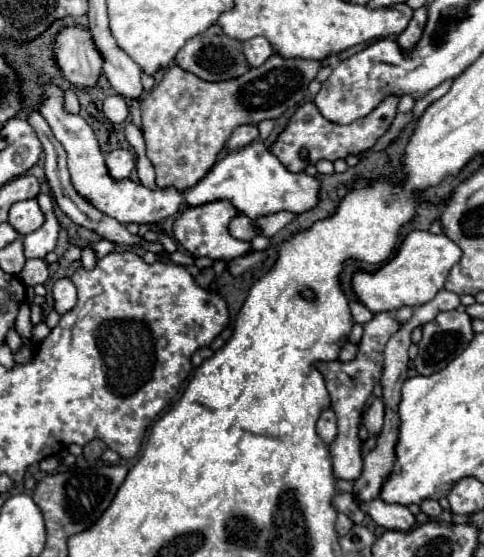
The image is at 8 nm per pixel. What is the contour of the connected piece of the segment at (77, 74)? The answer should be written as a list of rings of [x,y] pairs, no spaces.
[[[81,27],[61,29],[55,39],[55,51],[57,63],[71,83],[79,87],[93,87],[97,83],[97,77],[101,75],[101,65],[97,65],[97,59],[102,57],[91,43],[91,31]]]

